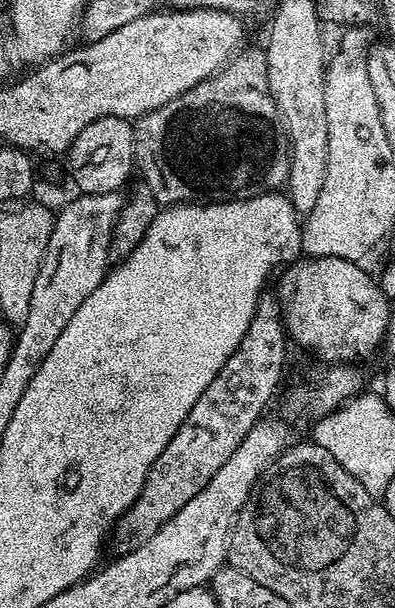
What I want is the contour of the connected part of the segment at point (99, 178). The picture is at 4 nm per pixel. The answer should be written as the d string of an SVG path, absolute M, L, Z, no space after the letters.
M115 116L100 118L84 130L80 130L78 137L72 142L68 159L68 176L73 187L82 194L108 194L118 192L126 184L130 172L135 171L134 141L136 128L131 121L121 120Z

